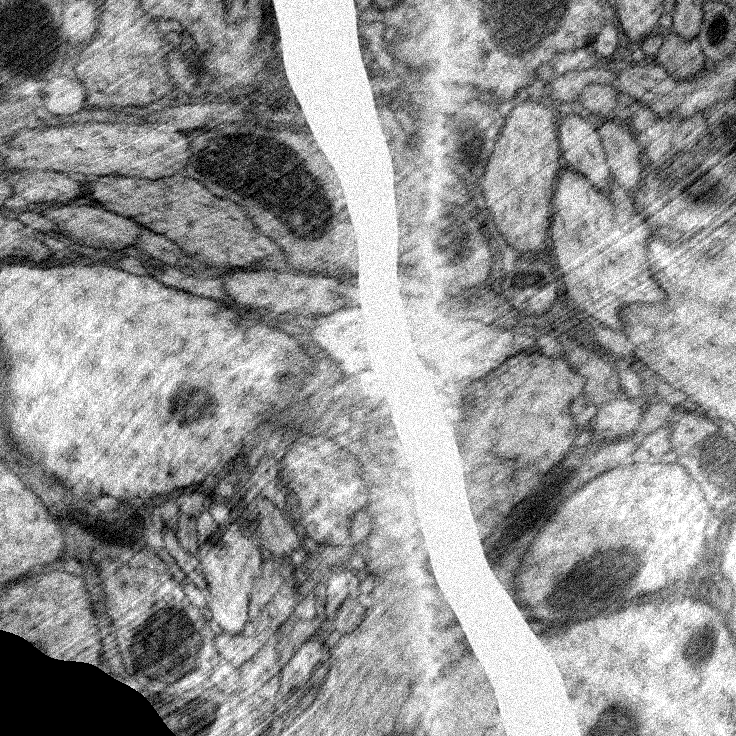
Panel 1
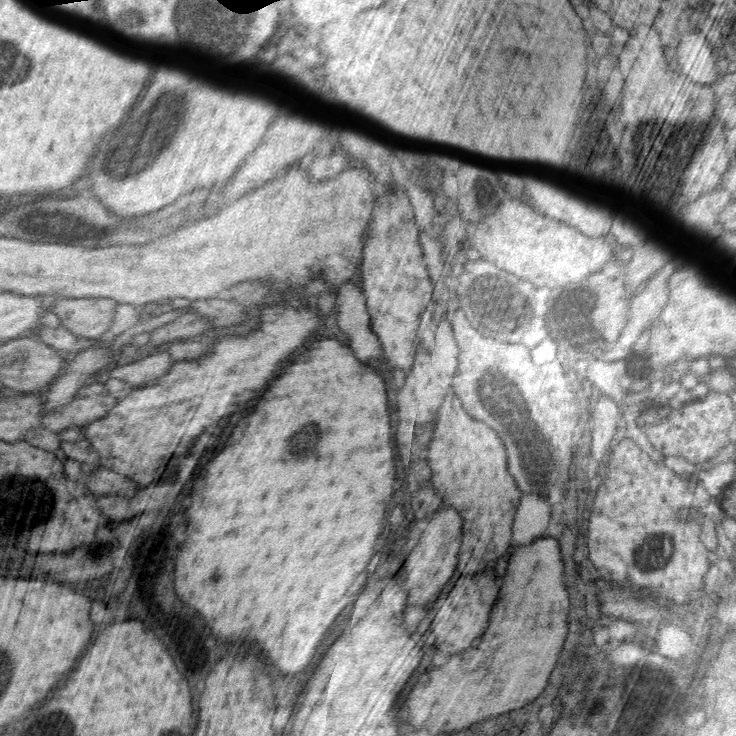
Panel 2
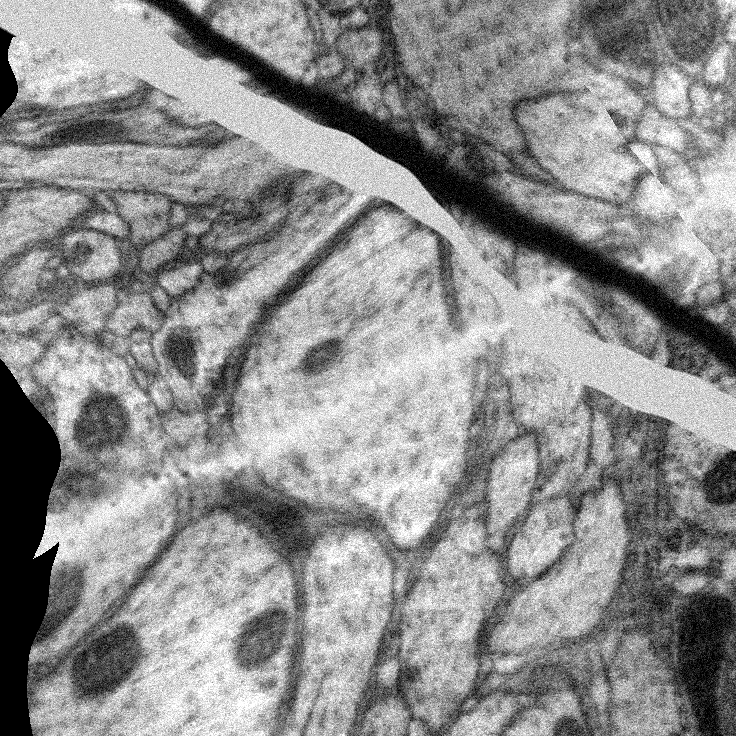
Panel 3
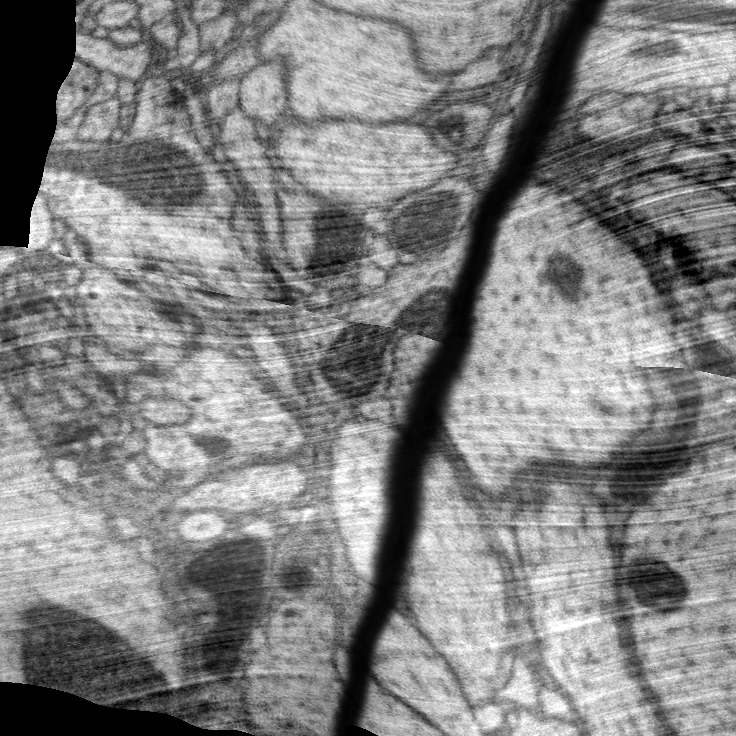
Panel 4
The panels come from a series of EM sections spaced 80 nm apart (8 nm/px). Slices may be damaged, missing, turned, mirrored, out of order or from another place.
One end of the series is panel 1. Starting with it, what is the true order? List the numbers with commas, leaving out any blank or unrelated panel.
1, 4, 2, 3

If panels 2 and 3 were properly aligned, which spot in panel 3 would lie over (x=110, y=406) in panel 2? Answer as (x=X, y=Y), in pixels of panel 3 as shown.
(x=164, y=320)

